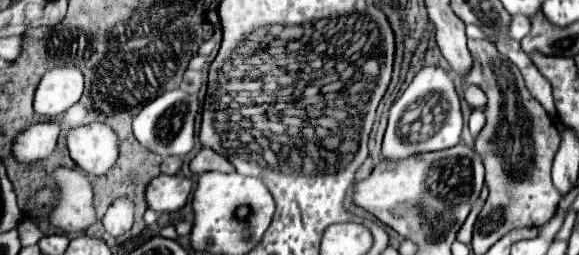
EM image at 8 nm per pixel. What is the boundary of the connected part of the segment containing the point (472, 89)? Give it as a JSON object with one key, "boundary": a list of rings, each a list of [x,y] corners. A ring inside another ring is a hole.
{"boundary":[[[466,86],[464,100],[468,102],[470,108],[484,108],[486,106],[486,94],[478,86]]]}

